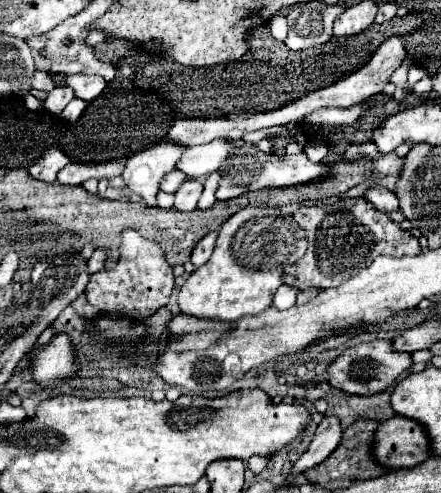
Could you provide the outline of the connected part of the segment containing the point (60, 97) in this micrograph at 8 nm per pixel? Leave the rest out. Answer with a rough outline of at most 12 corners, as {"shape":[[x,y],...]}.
{"shape":[[70,87],[48,93],[44,107],[60,113],[76,95]]}

